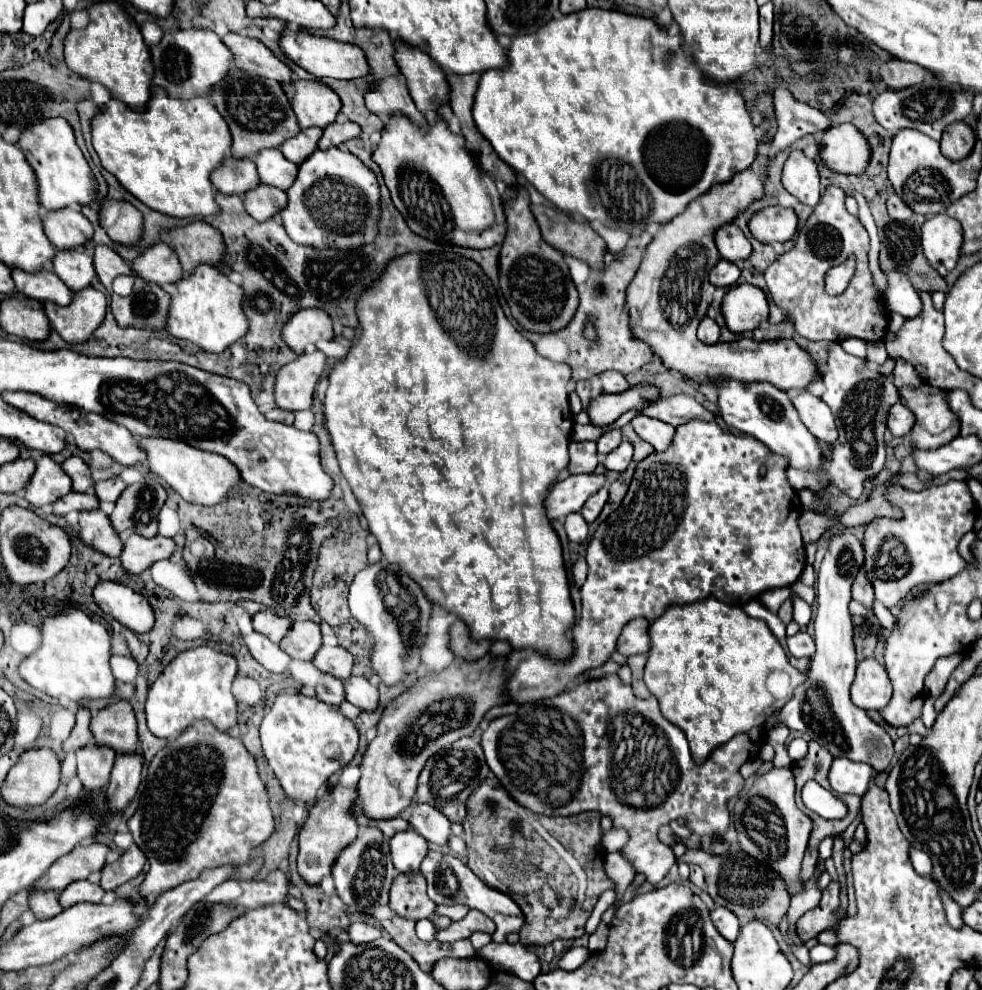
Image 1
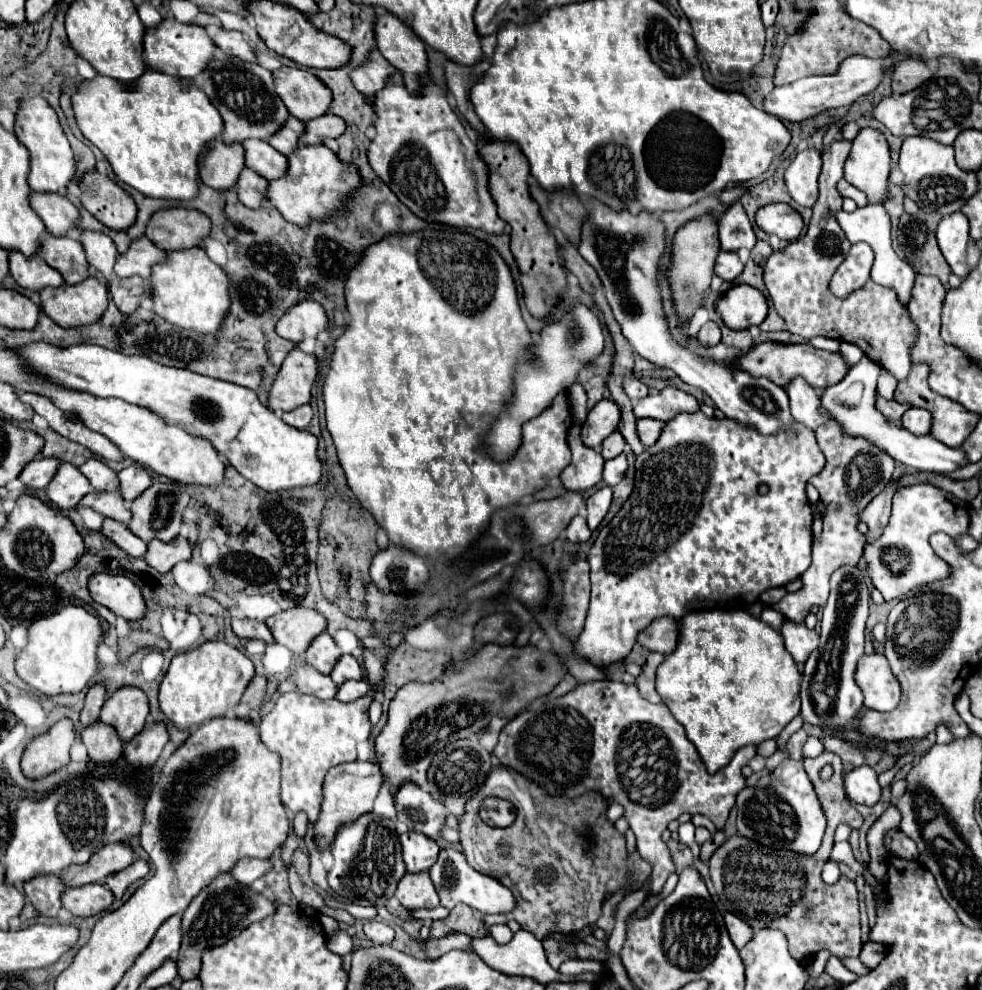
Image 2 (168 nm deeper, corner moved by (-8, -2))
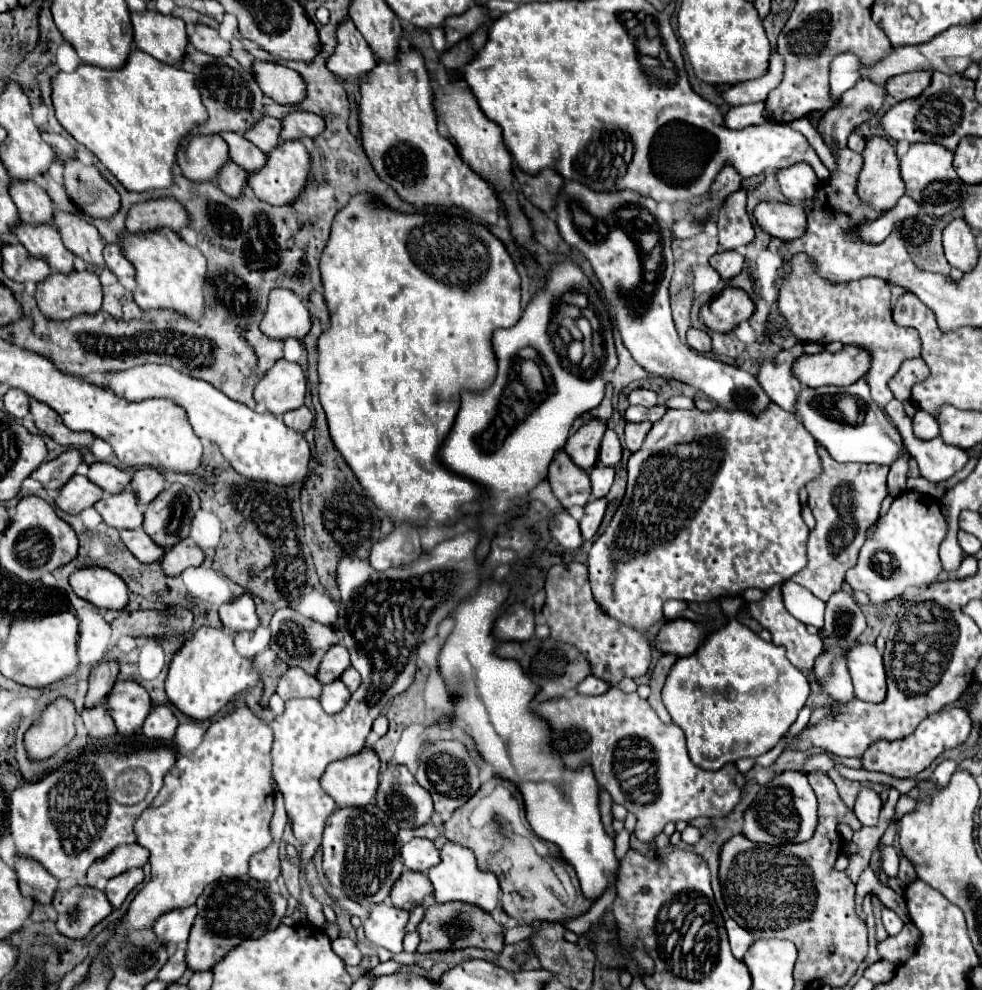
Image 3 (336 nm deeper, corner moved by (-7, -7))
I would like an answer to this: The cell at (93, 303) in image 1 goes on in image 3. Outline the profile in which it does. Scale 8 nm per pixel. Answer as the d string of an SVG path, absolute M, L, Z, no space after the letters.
M52 272L44 282L38 284L36 302L40 312L50 320L70 320L72 316L80 314L96 314L102 306L102 286L98 274L94 272L72 272L72 274L58 274Z

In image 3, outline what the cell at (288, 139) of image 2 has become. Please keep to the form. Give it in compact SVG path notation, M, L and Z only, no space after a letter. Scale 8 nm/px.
M264 116L252 130L248 130L244 134L244 138L248 138L252 144L256 144L262 152L272 152L272 148L278 146L280 142L280 128L282 122L270 116Z

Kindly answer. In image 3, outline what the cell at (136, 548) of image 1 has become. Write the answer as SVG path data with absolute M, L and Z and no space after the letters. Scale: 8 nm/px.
M184 538L180 544L174 544L160 558L160 566L166 576L178 576L182 570L190 566L200 566L204 560L204 552L194 544L192 538Z

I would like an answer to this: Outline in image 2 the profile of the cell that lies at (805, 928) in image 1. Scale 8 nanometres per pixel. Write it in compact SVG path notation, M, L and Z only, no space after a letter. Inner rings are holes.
M825 751L815 759L803 759L803 767L811 783L815 785L817 797L821 799L821 805L827 815L827 831L819 851L815 855L801 855L787 849L765 847L743 835L733 835L711 855L711 879L721 903L729 913L739 915L753 929L781 929L789 939L789 953L795 961L801 963L803 959L815 959L821 949L827 949L839 959L859 957L863 943L857 887L843 875L837 883L827 885L821 873L831 855L833 833L837 825L847 823L853 829L859 829L863 824L863 817L845 797L843 765L835 753ZM825 765L833 767L833 777L827 781L819 775Z

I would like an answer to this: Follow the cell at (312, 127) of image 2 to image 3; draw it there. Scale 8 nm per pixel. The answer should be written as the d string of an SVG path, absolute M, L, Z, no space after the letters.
M292 112L282 120L282 140L298 140L302 136L316 138L324 132L324 120L310 112Z

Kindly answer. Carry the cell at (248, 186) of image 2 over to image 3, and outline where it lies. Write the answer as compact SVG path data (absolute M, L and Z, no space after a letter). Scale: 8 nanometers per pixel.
M228 162L218 174L218 186L228 196L242 196L246 182L248 182L248 172L244 172L244 168L240 168L234 162Z

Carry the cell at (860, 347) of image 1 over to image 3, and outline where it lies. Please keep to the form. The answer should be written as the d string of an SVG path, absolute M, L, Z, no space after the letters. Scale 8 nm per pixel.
M860 378L846 388L804 386L798 398L798 416L816 442L826 446L830 456L838 462L874 462L890 466L906 452L904 440L896 426L882 412L882 408L872 402L866 378Z

